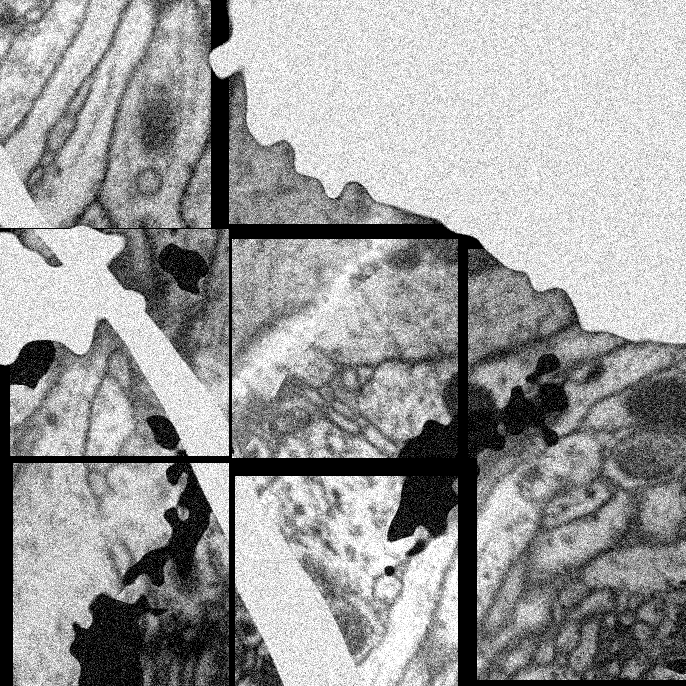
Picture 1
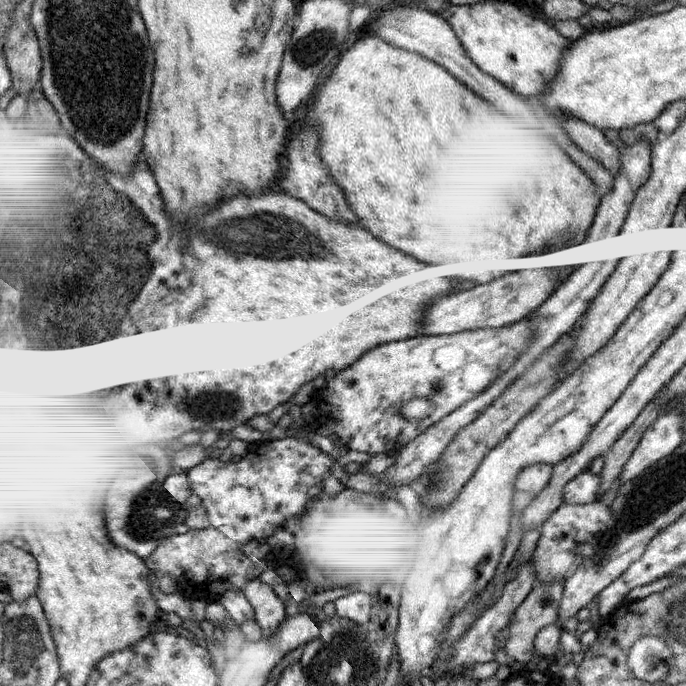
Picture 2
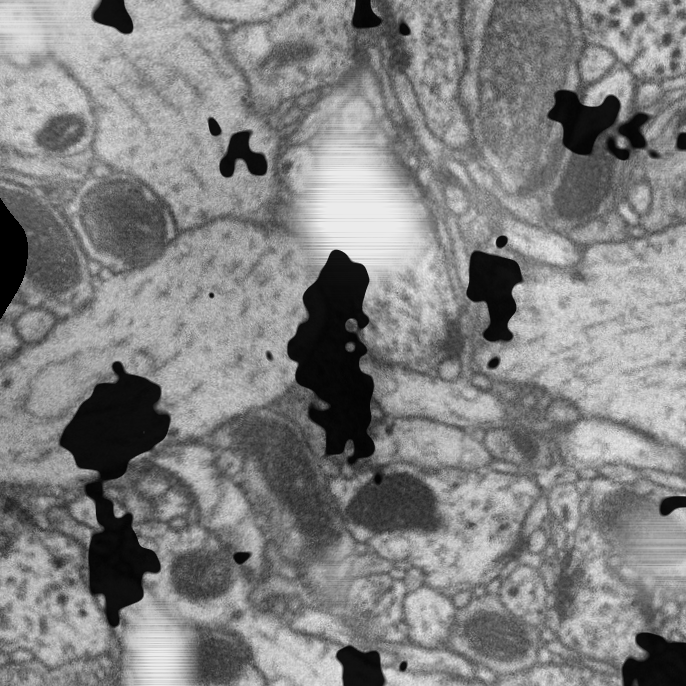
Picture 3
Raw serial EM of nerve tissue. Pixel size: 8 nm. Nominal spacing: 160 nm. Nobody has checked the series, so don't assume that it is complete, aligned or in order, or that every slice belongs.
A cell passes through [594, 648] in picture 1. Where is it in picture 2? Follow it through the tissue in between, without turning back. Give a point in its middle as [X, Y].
[656, 500]

